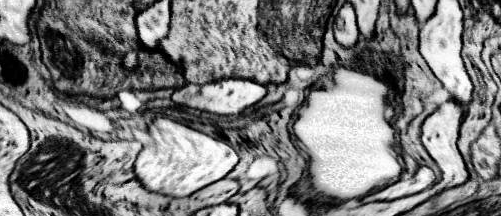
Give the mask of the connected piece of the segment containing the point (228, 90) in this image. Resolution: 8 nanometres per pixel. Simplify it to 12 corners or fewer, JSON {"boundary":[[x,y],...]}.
{"boundary":[[245,78],[177,88],[175,104],[239,116],[267,96]]}

